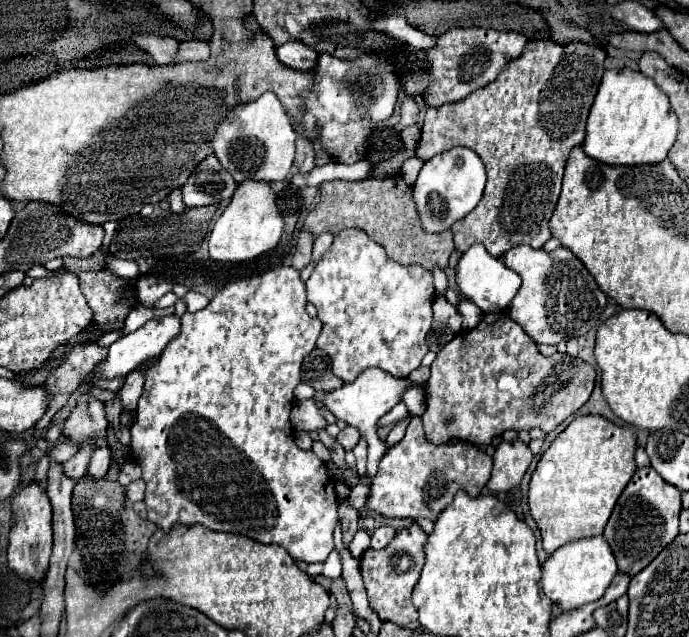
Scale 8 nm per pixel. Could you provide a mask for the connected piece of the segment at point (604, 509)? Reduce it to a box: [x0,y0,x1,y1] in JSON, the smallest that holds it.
[529,416,637,554]

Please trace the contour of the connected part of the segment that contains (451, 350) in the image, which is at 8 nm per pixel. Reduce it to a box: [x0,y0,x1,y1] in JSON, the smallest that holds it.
[421,312,595,446]

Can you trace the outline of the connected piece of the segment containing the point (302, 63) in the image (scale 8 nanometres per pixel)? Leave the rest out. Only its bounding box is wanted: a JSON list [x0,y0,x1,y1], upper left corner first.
[277,40,319,70]

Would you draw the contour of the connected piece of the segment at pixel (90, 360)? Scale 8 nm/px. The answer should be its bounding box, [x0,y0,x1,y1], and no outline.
[35,344,108,428]

